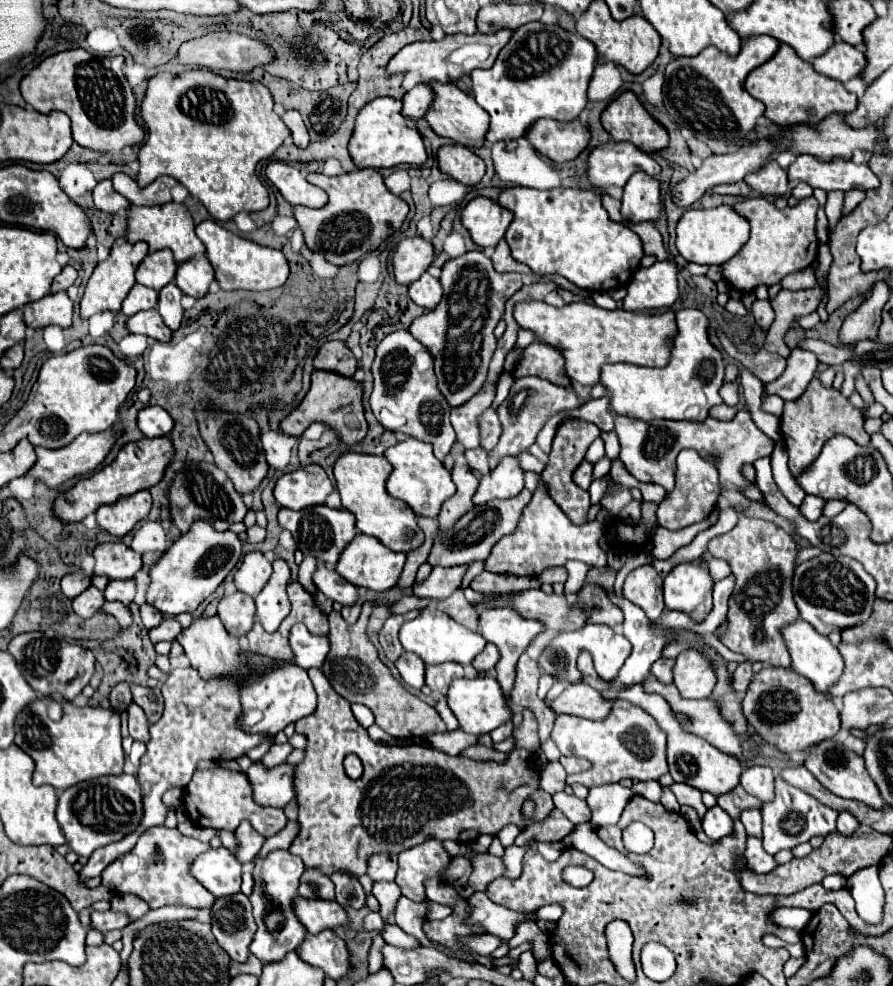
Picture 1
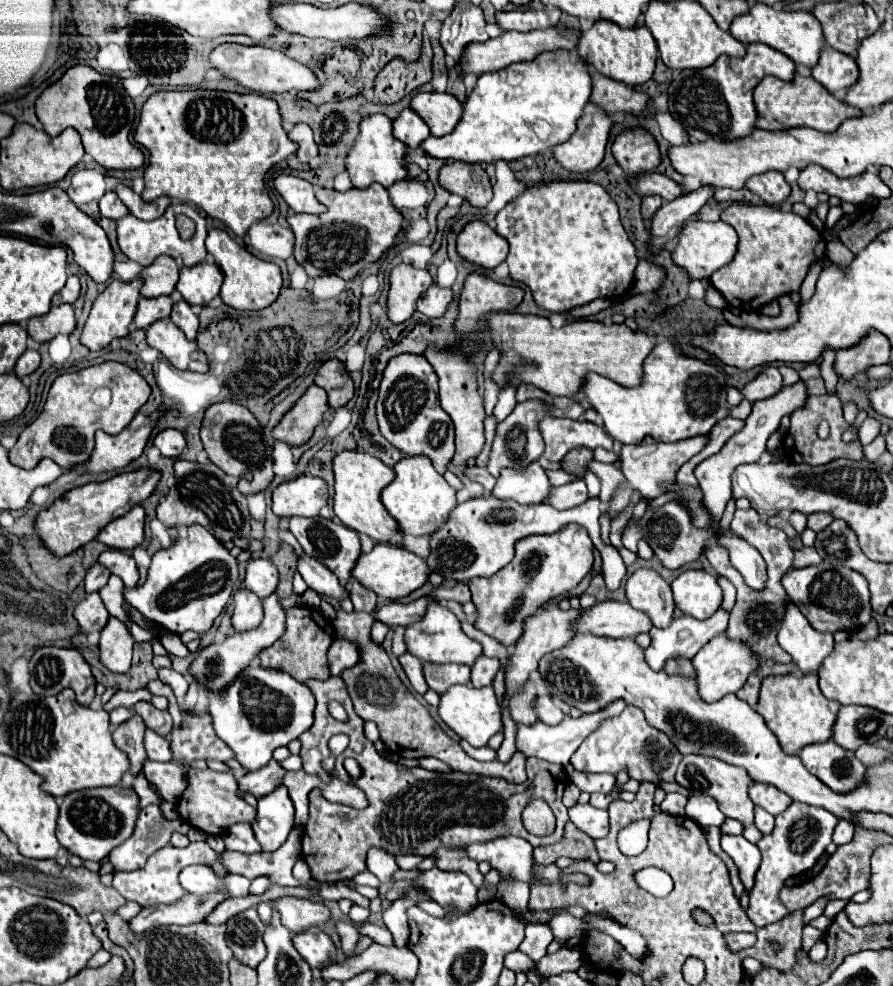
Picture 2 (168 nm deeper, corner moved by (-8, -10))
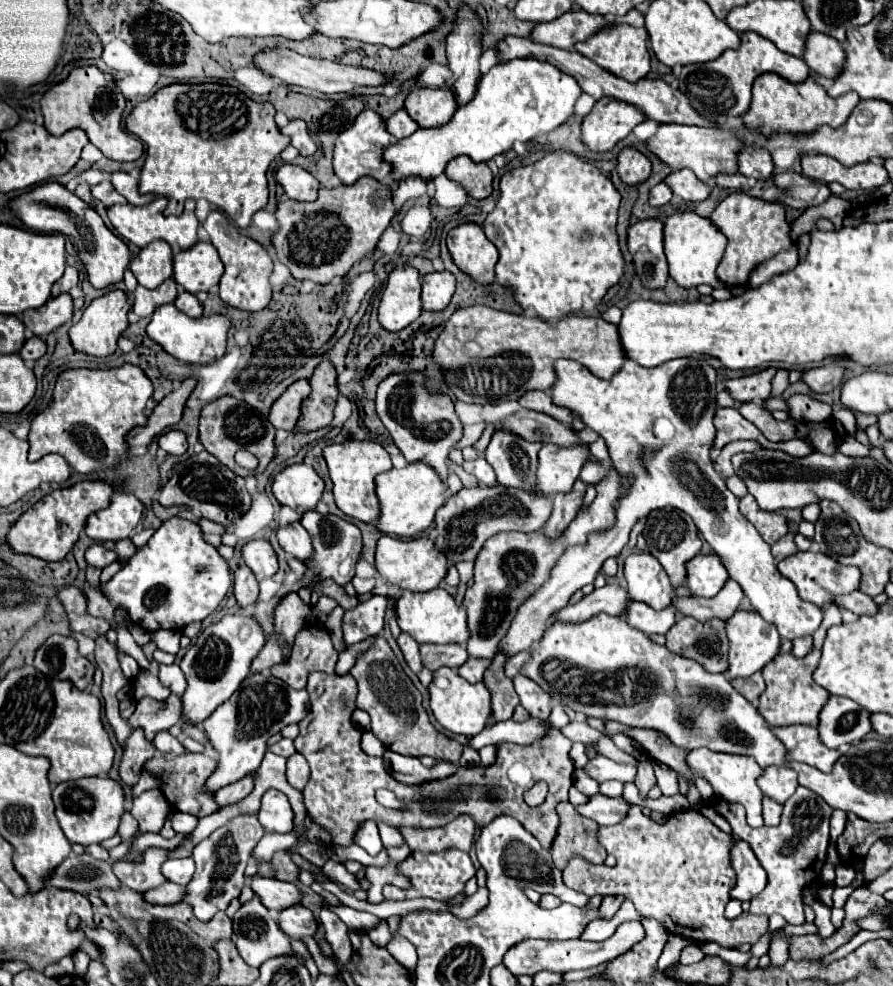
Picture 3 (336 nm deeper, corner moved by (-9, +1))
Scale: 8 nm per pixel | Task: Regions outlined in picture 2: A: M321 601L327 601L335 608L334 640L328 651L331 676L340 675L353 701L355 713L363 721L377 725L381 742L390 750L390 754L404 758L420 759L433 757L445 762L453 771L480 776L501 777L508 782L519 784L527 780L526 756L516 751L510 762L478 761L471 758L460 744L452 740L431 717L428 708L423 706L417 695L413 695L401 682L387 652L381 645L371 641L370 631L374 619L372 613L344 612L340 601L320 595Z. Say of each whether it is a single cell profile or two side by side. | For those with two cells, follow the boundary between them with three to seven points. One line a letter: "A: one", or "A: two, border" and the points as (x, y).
A: two, border (335, 636), (353, 640), (359, 650), (359, 660), (357, 663), (347, 667), (339, 674)

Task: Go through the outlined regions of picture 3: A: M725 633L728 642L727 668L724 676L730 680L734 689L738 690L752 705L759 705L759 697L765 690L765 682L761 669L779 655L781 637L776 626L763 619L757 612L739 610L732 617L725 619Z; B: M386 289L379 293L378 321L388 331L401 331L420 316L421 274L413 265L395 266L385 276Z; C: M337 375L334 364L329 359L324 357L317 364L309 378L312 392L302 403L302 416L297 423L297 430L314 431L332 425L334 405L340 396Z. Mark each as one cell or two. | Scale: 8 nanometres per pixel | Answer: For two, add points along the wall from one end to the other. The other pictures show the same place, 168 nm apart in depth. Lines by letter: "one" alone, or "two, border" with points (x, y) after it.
A: two, border (760, 671), (757, 670), (747, 677), (737, 677), (730, 680)
B: one
C: one

